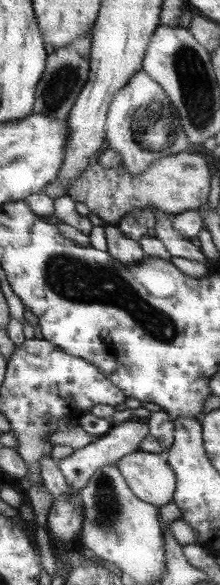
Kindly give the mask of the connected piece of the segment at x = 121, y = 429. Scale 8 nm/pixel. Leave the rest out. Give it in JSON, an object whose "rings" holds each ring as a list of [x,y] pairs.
{"rings":[[[125,420],[124,422],[113,424],[106,434],[103,434],[84,447],[73,450],[69,456],[55,460],[55,463],[67,485],[79,491],[88,482],[88,479],[92,477],[93,471],[110,463],[115,463],[120,457],[139,449],[140,443],[148,434],[148,424]]]}

